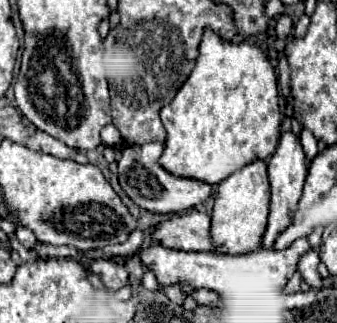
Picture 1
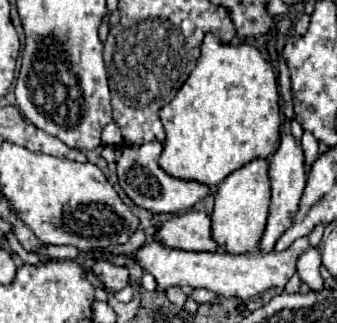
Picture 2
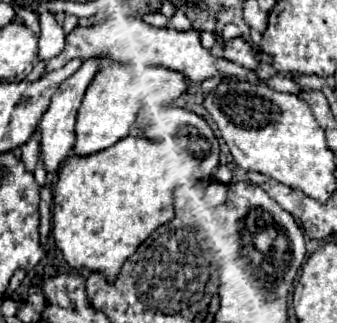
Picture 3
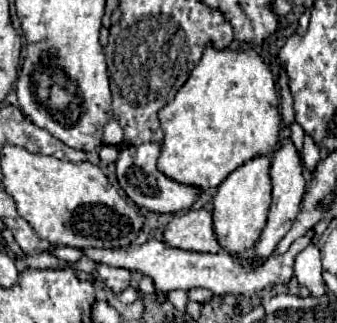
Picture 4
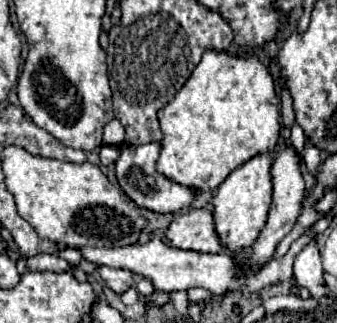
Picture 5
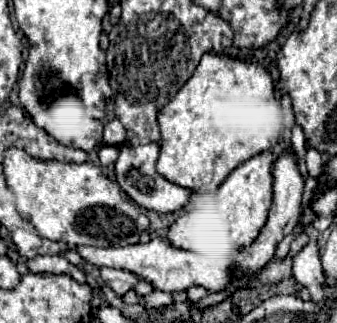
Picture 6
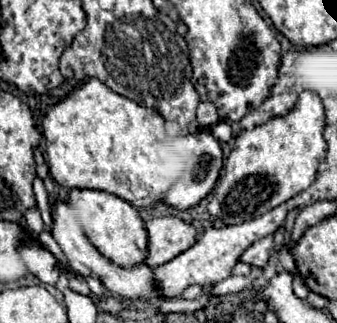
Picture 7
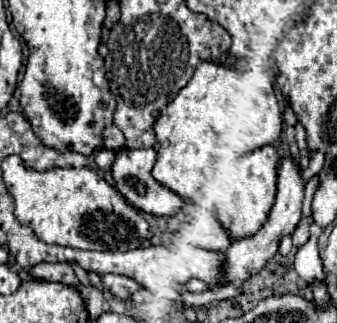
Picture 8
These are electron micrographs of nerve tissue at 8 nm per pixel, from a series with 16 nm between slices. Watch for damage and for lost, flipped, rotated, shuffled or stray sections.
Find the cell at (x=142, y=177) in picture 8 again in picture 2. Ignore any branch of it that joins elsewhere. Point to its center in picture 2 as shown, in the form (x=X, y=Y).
(x=149, y=187)

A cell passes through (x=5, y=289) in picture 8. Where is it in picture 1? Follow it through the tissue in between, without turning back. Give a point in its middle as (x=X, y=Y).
(x=0, y=269)

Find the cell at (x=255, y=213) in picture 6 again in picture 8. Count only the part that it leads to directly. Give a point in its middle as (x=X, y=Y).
(x=244, y=196)

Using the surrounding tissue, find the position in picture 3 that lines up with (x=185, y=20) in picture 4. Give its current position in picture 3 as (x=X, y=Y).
(x=131, y=303)

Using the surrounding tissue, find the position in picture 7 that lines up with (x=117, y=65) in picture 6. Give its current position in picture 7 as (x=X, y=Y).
(x=178, y=53)

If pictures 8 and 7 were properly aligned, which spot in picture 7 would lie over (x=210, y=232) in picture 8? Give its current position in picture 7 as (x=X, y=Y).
(x=158, y=249)

